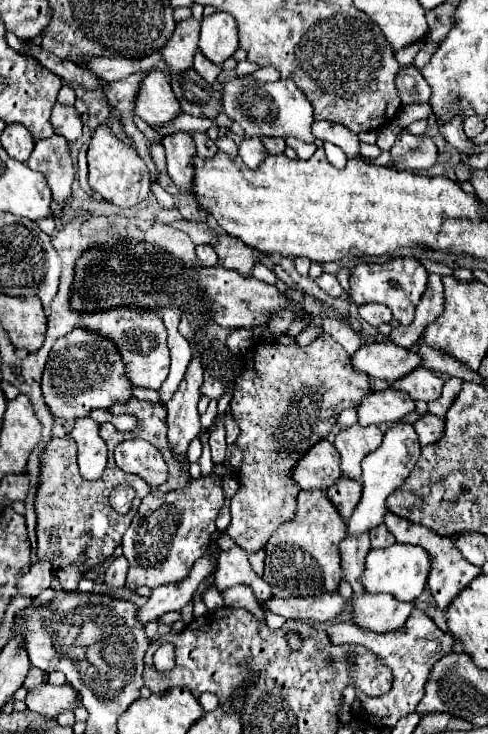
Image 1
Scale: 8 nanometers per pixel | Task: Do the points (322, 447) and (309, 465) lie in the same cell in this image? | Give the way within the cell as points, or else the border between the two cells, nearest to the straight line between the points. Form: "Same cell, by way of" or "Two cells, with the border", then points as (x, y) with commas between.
Same cell, by way of (322, 461)

